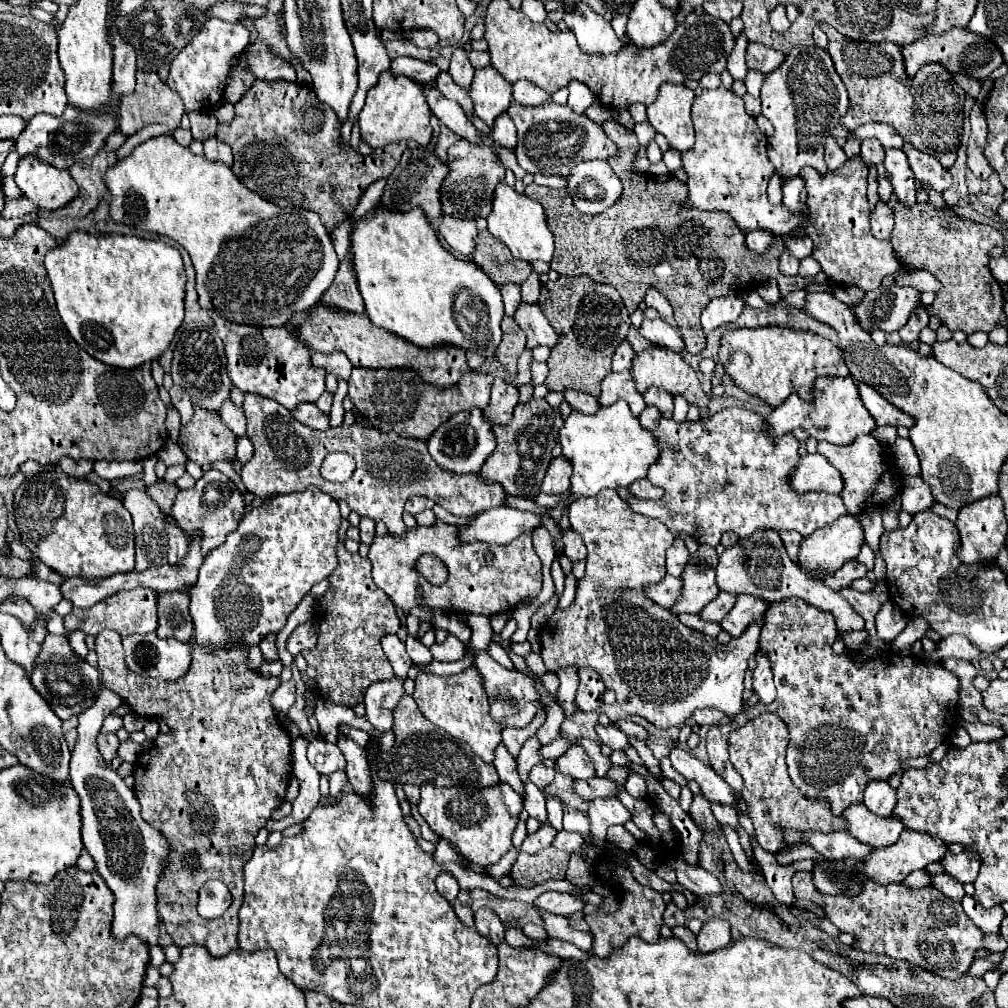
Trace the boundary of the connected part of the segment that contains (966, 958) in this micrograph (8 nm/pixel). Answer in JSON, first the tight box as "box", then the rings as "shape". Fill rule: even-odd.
{"box":[794,872,1006,980],"shape":[[[796,872],[794,896],[802,900],[812,900],[826,912],[828,920],[834,922],[840,932],[852,934],[856,938],[856,942],[852,944],[854,950],[886,954],[896,960],[908,960],[950,980],[956,980],[968,972],[974,960],[974,952],[978,948],[1002,952],[1002,948],[1006,946],[1000,934],[982,934],[966,916],[960,902],[950,900],[932,886],[910,888],[904,882],[878,886],[874,882],[868,882],[860,896],[844,898],[818,892],[812,884],[810,872]]]}

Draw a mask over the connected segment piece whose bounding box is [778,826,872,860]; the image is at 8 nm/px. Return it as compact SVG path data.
M778 826L778 828L784 834L786 844L808 844L816 852L820 852L824 858L832 858L832 860L846 858L846 856L862 858L872 852L870 846L860 844L856 838L852 838L844 830L824 834L820 830L794 830L794 828L784 828L784 826Z

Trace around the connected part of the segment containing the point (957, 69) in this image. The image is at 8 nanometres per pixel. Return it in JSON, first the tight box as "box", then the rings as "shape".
{"box":[902,28,1004,80],"shape":[[[952,28],[944,34],[924,36],[924,38],[916,40],[914,44],[902,46],[902,58],[904,58],[904,68],[906,68],[908,76],[914,76],[924,64],[936,62],[936,64],[942,64],[944,68],[948,68],[948,72],[952,72],[952,74],[966,74],[976,80],[988,78],[1004,62],[998,46],[992,40],[972,34],[966,28]]]}

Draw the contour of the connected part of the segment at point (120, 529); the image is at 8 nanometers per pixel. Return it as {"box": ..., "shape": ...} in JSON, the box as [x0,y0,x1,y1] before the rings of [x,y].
{"box":[14,468,134,580],"shape":[[[58,468],[30,476],[14,496],[22,544],[60,576],[94,580],[134,570],[132,516],[120,498],[108,496],[96,484],[72,478]]]}

